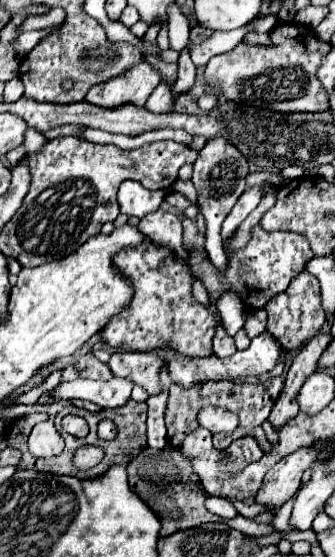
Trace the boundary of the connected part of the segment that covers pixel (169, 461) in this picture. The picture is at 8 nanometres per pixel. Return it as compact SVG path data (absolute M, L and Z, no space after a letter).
M145 448L137 458L133 458L127 466L127 480L129 488L155 512L155 516L161 522L161 536L173 534L179 528L193 528L203 522L223 522L215 514L209 514L203 506L205 496L201 494L203 488L199 484L199 478L191 470L191 462L181 456L177 448L169 450L155 450L155 448Z

